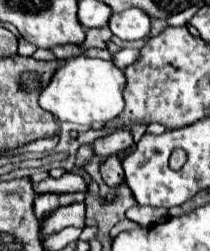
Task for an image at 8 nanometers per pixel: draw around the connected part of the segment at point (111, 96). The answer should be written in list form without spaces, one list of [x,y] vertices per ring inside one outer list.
[[[67,58],[63,66],[55,70],[49,84],[43,88],[39,96],[39,106],[51,112],[61,122],[77,122],[77,124],[95,124],[107,122],[121,114],[123,110],[123,88],[125,76],[113,62],[101,58]]]

